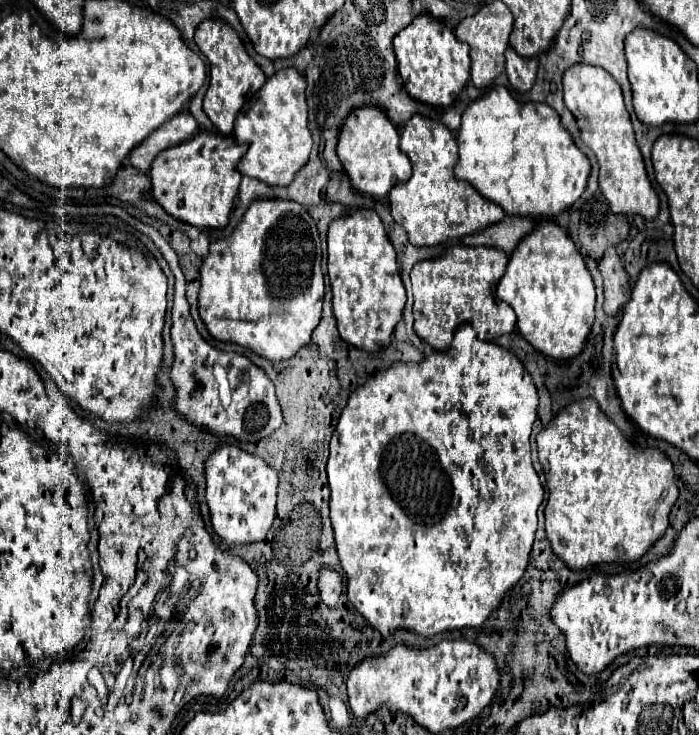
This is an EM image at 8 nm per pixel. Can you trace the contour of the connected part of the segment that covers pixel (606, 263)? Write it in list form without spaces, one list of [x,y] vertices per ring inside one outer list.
[[[610,247],[598,263],[598,269],[604,279],[604,313],[616,315],[630,295],[630,281],[622,267],[620,255],[614,247]]]

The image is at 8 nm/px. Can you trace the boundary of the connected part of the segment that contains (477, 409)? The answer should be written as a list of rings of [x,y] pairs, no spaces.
[[[466,323],[456,329],[454,341],[448,351],[434,351],[430,357],[420,363],[396,361],[388,369],[382,369],[350,395],[346,409],[340,415],[336,425],[334,439],[330,441],[330,459],[328,459],[328,483],[330,483],[330,519],[336,539],[338,557],[342,569],[348,577],[346,595],[348,601],[376,627],[384,637],[398,627],[408,627],[420,633],[422,637],[434,637],[436,633],[462,629],[462,627],[480,627],[490,611],[500,603],[502,595],[524,575],[528,557],[534,543],[534,533],[538,527],[538,507],[544,497],[542,483],[532,467],[530,457],[530,433],[532,423],[536,421],[538,393],[532,377],[520,363],[520,359],[490,341],[476,337],[474,329]]]

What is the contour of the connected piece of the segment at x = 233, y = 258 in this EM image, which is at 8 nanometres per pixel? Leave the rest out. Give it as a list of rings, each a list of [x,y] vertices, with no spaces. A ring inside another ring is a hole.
[[[258,199],[248,207],[232,235],[210,243],[210,251],[200,267],[200,317],[208,331],[220,341],[238,343],[268,361],[290,359],[300,347],[310,343],[310,335],[322,315],[324,275],[320,261],[320,235],[310,213],[294,201]]]

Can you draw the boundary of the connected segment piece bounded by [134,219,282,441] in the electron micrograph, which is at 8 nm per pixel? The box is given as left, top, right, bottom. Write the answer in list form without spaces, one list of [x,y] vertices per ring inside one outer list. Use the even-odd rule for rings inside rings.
[[[134,219],[134,227],[148,235],[154,245],[158,247],[158,251],[164,255],[164,259],[168,261],[174,277],[176,277],[176,291],[174,291],[174,307],[172,307],[172,341],[174,341],[174,367],[172,367],[172,383],[178,391],[178,399],[176,399],[176,409],[180,413],[184,413],[186,419],[208,427],[210,431],[214,431],[216,435],[232,435],[232,437],[240,437],[244,441],[258,441],[264,437],[270,437],[274,431],[278,431],[278,427],[282,425],[282,407],[276,399],[274,393],[274,385],[272,381],[266,377],[266,373],[252,365],[250,359],[238,355],[238,353],[230,353],[230,351],[220,351],[216,347],[212,347],[196,329],[196,323],[190,315],[190,305],[186,301],[186,279],[180,271],[178,265],[178,257],[172,251],[172,247],[168,245],[168,241],[150,225],[144,225],[140,221]],[[214,365],[222,365],[228,371],[228,381],[232,387],[232,403],[230,407],[224,407],[218,395],[218,387],[216,387],[216,379],[214,379]]]

